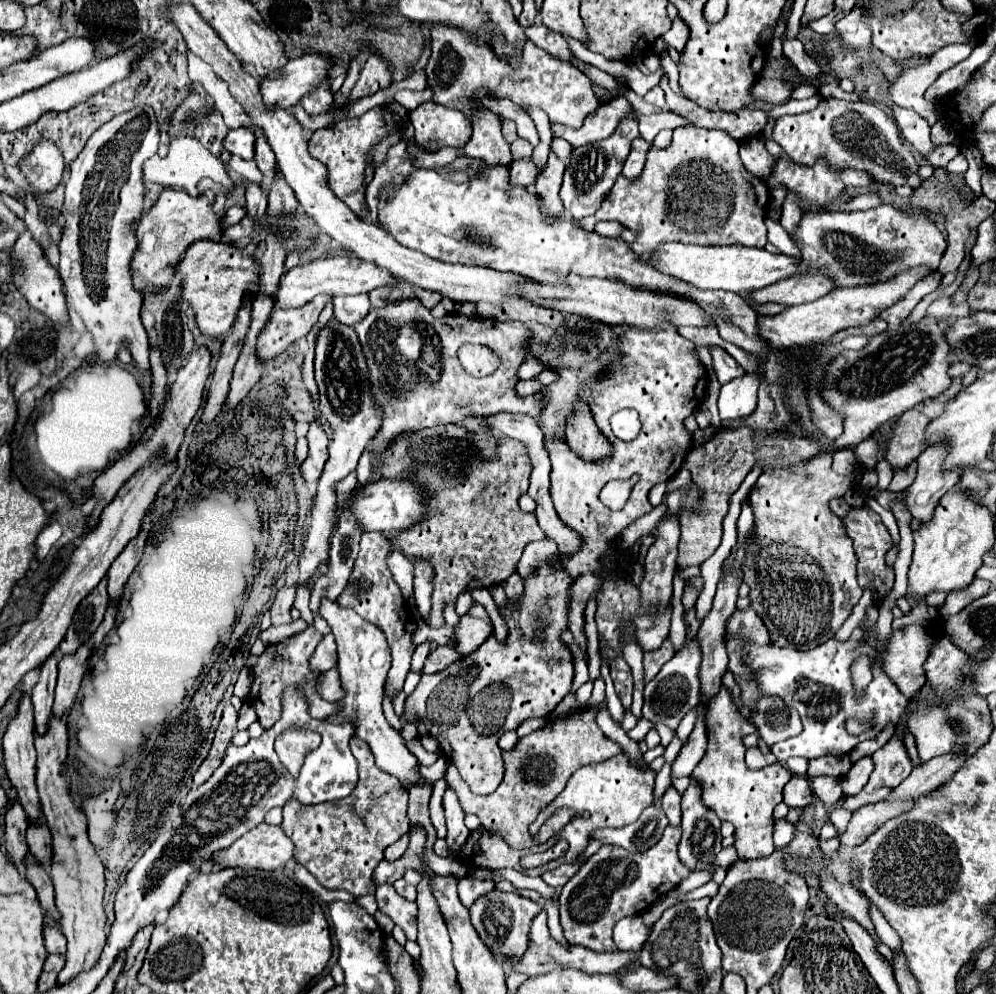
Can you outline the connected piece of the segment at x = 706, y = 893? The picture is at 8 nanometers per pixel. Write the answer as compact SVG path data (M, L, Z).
M711 880L711 882L707 882L707 884L703 884L701 888L679 896L679 902L683 902L683 900L699 900L699 898L713 898L713 896L717 894L717 888L719 888L719 884L715 884L715 882Z

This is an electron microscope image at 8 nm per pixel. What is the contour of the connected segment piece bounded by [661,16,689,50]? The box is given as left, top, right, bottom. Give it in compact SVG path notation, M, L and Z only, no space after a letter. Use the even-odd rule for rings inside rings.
M677 16L677 18L673 20L671 30L665 32L661 38L663 38L669 46L673 46L673 48L677 48L677 50L683 50L685 44L687 44L687 40L689 40L689 26Z

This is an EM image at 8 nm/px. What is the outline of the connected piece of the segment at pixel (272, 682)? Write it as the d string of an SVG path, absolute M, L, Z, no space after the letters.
M309 626L305 632L301 632L297 636L289 636L275 644L269 644L261 656L247 658L245 666L253 672L249 702L253 704L253 708L257 712L257 722L261 724L263 730L269 730L275 724L275 720L279 720L279 692L283 692L283 688L287 688L287 684L295 684L295 680L303 680L303 688L307 688L307 700L311 700L311 716L323 720L331 714L337 714L339 704L331 704L331 702L323 700L315 690L315 684L317 684L321 672L313 672L309 666L309 658L313 656L319 640L321 640L321 634L313 626Z

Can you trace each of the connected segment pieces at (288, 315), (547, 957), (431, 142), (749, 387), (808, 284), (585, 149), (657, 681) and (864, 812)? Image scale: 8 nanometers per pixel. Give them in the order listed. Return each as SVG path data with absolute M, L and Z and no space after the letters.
M317 296L315 300L307 302L301 308L275 310L271 314L269 324L259 334L259 340L257 340L257 354L261 362L267 362L279 356L291 342L307 336L309 330L315 326L319 312L327 304L327 300L329 296Z
M541 910L535 920L531 922L531 930L529 930L529 946L527 952L523 954L523 958L519 958L513 966L511 972L523 972L527 976L539 976L539 974L547 974L559 968L575 968L575 970L583 970L587 974L613 974L619 970L625 970L629 964L637 962L639 952L623 952L623 950L613 950L613 952L595 952L591 948L585 946L563 946L559 942L555 942L549 936L549 928L547 926L547 913Z
M429 102L409 112L415 126L415 144L437 152L445 146L463 148L471 140L471 122L459 110Z
M745 374L743 378L723 384L719 394L721 420L751 416L757 408L757 384L759 384L759 376L755 374Z
M795 274L787 280L779 280L767 288L759 288L749 292L749 298L755 304L767 304L767 302L781 302L785 306L805 304L811 300L817 300L819 296L825 296L835 286L829 278L821 274Z
M623 120L623 124L619 124L619 128L609 138L573 148L571 160L563 174L563 186L561 186L561 200L563 200L565 210L571 218L575 218L575 220L585 218L599 210L599 204L603 202L603 198L615 184L615 176L621 174L625 156L629 154L631 140L635 136L639 136L637 124L633 120Z
M695 638L691 642L685 642L683 650L673 656L661 672L645 684L645 704L643 704L643 718L651 722L661 722L673 730L677 730L681 718L697 704L699 700L699 648L695 646Z
M903 800L903 804L887 804L877 802L873 806L863 806L857 812L853 812L845 832L839 836L841 846L859 846L867 840L867 836L871 836L883 822L887 822L889 818L897 816L897 812L905 812L907 808L915 806L917 800Z

